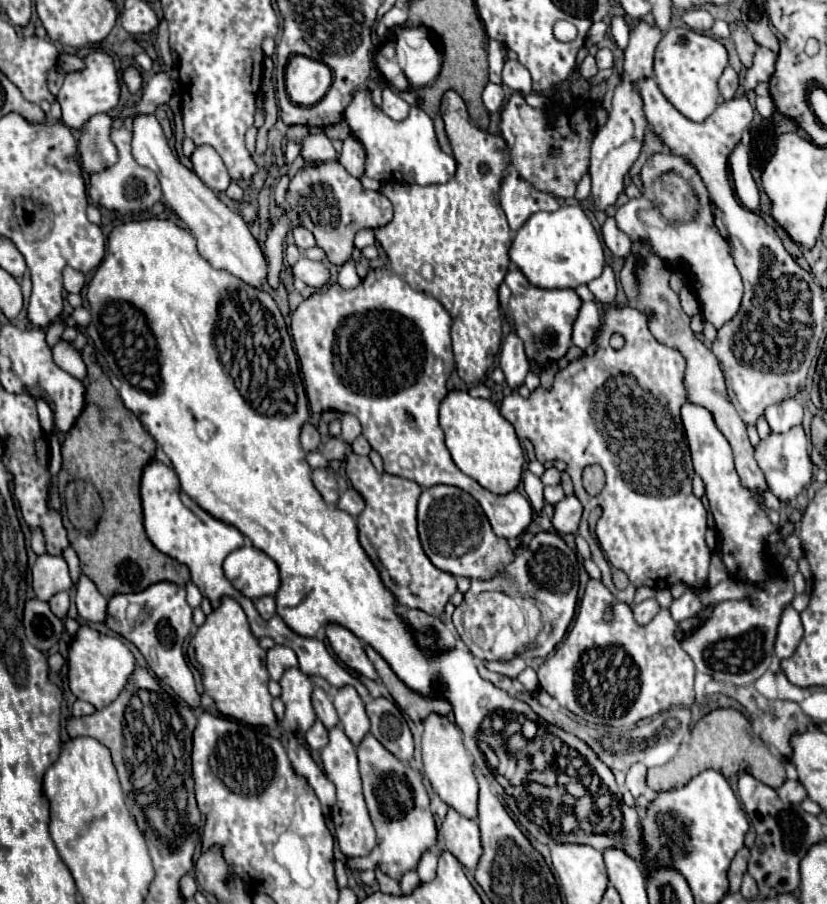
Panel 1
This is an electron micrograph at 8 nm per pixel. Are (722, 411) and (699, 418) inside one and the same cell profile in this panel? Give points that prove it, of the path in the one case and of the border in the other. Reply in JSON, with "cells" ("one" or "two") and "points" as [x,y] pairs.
{"cells":"two","points":[[688,401],[691,404],[703,406],[713,415],[717,428],[727,438],[733,449],[734,465],[737,474],[739,474],[740,481],[747,487]]}

